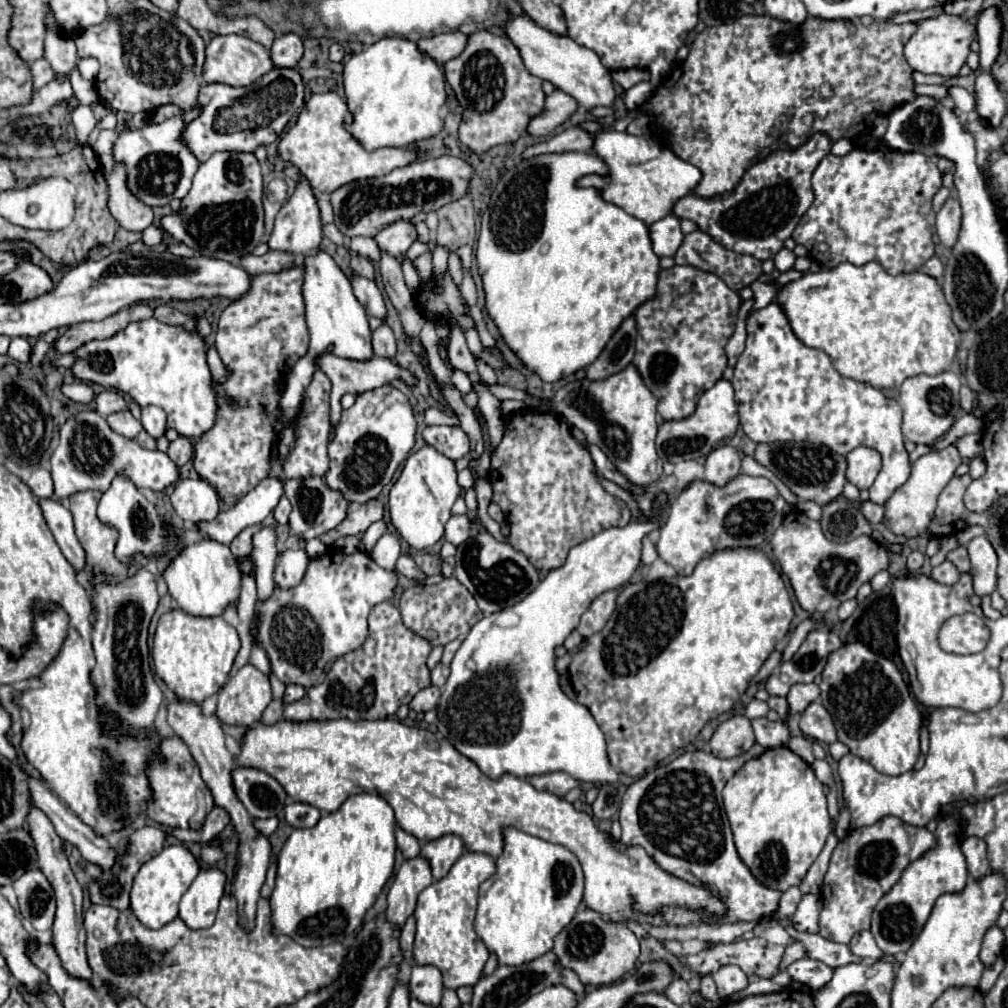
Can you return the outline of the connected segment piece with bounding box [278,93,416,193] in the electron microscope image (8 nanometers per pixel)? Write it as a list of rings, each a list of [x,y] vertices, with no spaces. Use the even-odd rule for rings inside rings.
[[[320,93],[312,95],[306,101],[306,107],[300,111],[296,121],[290,125],[290,129],[282,135],[278,143],[278,155],[294,165],[306,179],[310,181],[312,189],[318,193],[334,193],[338,187],[368,179],[368,177],[380,177],[390,173],[396,167],[404,167],[416,159],[416,155],[408,149],[396,149],[396,147],[384,147],[368,153],[344,127],[342,123],[350,121],[350,111],[346,107],[346,101],[338,93]]]

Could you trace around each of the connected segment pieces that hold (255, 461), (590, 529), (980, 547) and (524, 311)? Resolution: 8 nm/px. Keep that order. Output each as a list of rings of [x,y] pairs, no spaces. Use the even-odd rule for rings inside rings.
[[[300,267],[256,275],[250,291],[232,301],[220,317],[216,349],[230,377],[224,385],[214,385],[218,391],[218,417],[216,425],[194,445],[194,469],[216,487],[228,505],[234,505],[254,489],[270,469],[270,455],[276,445],[272,425],[280,415],[278,401],[284,377],[288,369],[306,355],[308,341],[310,331],[304,319]],[[226,397],[234,403],[228,403]]]
[[[524,409],[504,423],[504,439],[492,455],[492,501],[500,505],[510,523],[508,543],[522,551],[536,569],[560,567],[574,545],[602,529],[630,521],[628,505],[598,483],[588,449],[580,447],[560,415]]]
[[[986,535],[974,537],[968,545],[970,555],[970,575],[974,579],[974,593],[976,595],[990,595],[996,589],[996,569],[998,569],[998,555]]]
[[[576,151],[522,159],[500,177],[482,213],[476,261],[484,281],[488,315],[524,365],[550,383],[594,363],[610,335],[654,295],[658,283],[660,257],[652,251],[648,225],[606,203],[602,191],[580,187],[578,181],[586,175],[606,177],[608,167],[598,155]]]

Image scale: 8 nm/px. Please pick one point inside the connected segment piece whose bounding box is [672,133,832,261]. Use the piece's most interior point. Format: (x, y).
(756, 218)

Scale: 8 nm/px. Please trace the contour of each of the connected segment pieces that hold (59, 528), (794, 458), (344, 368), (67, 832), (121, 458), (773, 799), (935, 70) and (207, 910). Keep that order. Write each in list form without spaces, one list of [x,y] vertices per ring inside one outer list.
[[[40,499],[40,507],[44,513],[44,519],[60,545],[64,557],[76,571],[86,569],[86,553],[82,551],[82,545],[78,543],[74,535],[74,523],[72,523],[72,513],[56,499]]]
[[[798,441],[760,443],[756,447],[754,459],[760,465],[768,467],[798,499],[826,505],[842,495],[846,483],[846,457],[830,451],[826,445],[812,445]]]
[[[322,353],[322,355],[318,355],[316,365],[318,365],[318,369],[322,369],[322,371],[328,375],[328,379],[332,381],[332,393],[330,393],[330,407],[332,407],[332,411],[330,411],[330,423],[332,423],[332,425],[330,425],[330,427],[332,427],[332,431],[330,431],[330,439],[334,439],[334,431],[336,431],[336,427],[338,427],[336,423],[338,423],[338,419],[340,419],[340,415],[342,415],[342,405],[340,405],[342,395],[346,395],[346,393],[360,395],[360,393],[364,393],[364,391],[378,389],[378,387],[382,387],[382,385],[394,381],[396,377],[402,379],[402,381],[406,381],[408,385],[414,385],[414,383],[416,383],[416,379],[414,379],[406,369],[398,367],[396,363],[390,363],[390,359],[380,359],[380,357],[374,357],[374,359],[366,361],[366,363],[360,363],[360,361],[350,361],[350,359],[336,357],[336,355],[332,355],[332,353]]]
[[[30,779],[30,791],[36,807],[48,815],[48,819],[56,827],[56,833],[70,845],[78,847],[86,861],[98,865],[104,871],[110,871],[110,867],[114,867],[114,863],[118,861],[118,853],[104,837],[98,837],[88,825],[72,815],[68,807],[42,781]]]
[[[82,411],[74,413],[62,427],[60,427],[60,441],[50,457],[50,473],[54,481],[54,495],[56,499],[66,499],[72,493],[98,489],[106,491],[112,479],[120,473],[132,479],[138,489],[152,489],[162,491],[174,485],[180,479],[180,467],[162,451],[142,449],[136,441],[130,441],[118,433],[114,433],[106,419],[96,411]]]
[[[788,747],[768,749],[760,757],[748,761],[724,787],[724,809],[734,833],[734,843],[740,859],[750,867],[754,877],[778,891],[786,891],[794,885],[800,885],[804,875],[808,873],[814,859],[820,855],[826,837],[830,835],[830,815],[826,807],[824,785],[814,777],[814,771],[808,763],[804,763],[796,753]]]
[[[942,13],[942,15],[938,15],[938,19],[936,17],[924,19],[918,23],[918,31],[910,37],[910,41],[904,47],[904,57],[914,71],[920,71],[926,75],[956,77],[960,73],[962,65],[966,63],[974,35],[976,35],[976,27],[970,21]]]
[[[218,867],[202,869],[180,901],[180,919],[190,929],[210,927],[216,919],[224,887],[226,887],[224,871],[220,871]]]

